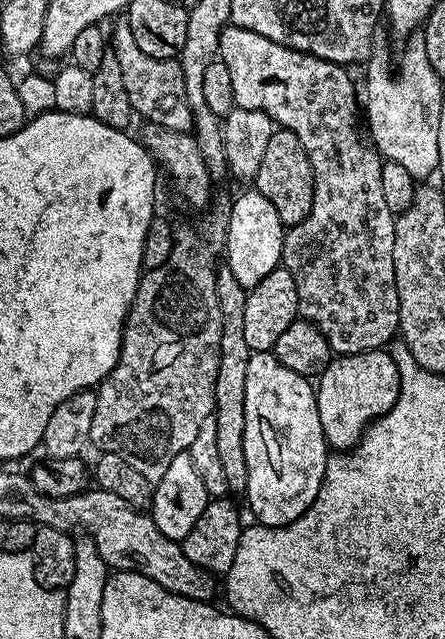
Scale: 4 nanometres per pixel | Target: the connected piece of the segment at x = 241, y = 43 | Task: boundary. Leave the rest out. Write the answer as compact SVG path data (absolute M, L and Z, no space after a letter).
M232 25L221 28L219 59L231 72L237 106L267 113L278 128L295 133L313 166L313 208L302 223L285 231L280 262L295 277L300 318L321 328L334 356L384 348L401 326L395 285L395 216L383 198L383 160L368 142L357 140L359 95L353 92L352 77L340 63L323 61Z

